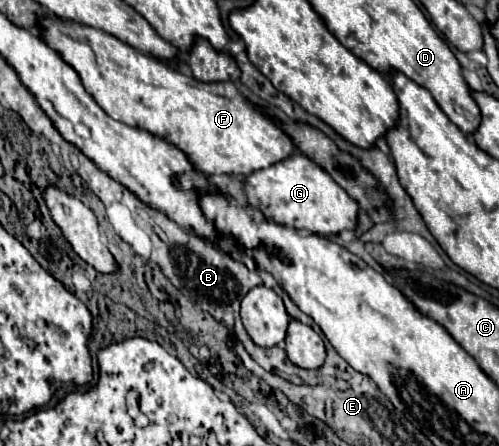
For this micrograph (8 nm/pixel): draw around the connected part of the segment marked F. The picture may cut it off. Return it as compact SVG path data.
M58 16L38 18L36 28L42 40L78 72L84 88L110 118L174 144L186 154L190 164L206 176L246 176L294 152L292 140L272 118L256 112L254 104L240 94L232 82L200 82L102 30Z

